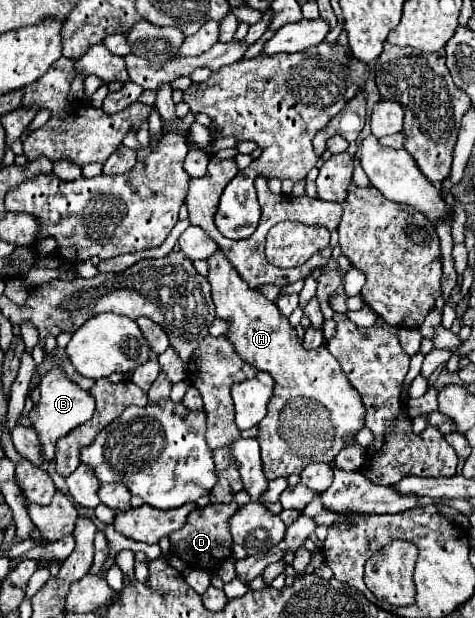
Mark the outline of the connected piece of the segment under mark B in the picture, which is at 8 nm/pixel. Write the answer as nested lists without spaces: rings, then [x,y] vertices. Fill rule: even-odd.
[[[52,367],[40,381],[40,403],[36,409],[30,411],[30,425],[36,429],[42,447],[44,447],[44,457],[46,461],[54,459],[56,455],[56,443],[58,439],[62,439],[66,433],[70,433],[72,429],[80,427],[82,423],[86,423],[92,415],[94,415],[94,397],[80,389],[66,373],[62,367]]]

